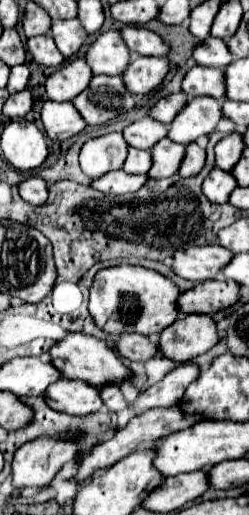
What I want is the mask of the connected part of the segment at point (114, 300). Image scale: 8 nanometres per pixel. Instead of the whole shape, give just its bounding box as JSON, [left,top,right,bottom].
[89,264,179,336]

